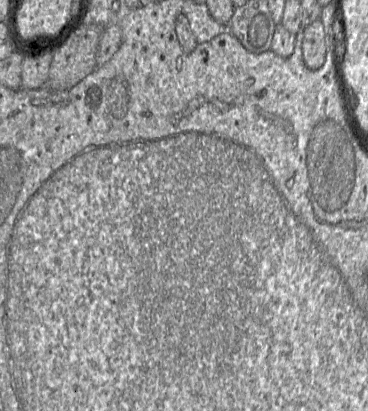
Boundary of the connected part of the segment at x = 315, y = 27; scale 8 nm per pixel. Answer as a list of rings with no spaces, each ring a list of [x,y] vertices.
[[[321,19],[304,28],[303,57],[311,70],[321,68],[327,56],[327,34]]]

